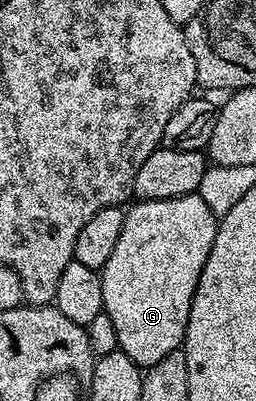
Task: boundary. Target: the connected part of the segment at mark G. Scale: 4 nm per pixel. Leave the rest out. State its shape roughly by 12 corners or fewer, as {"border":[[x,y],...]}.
{"border":[[142,200],[100,272],[119,351],[184,343],[218,218]]}

